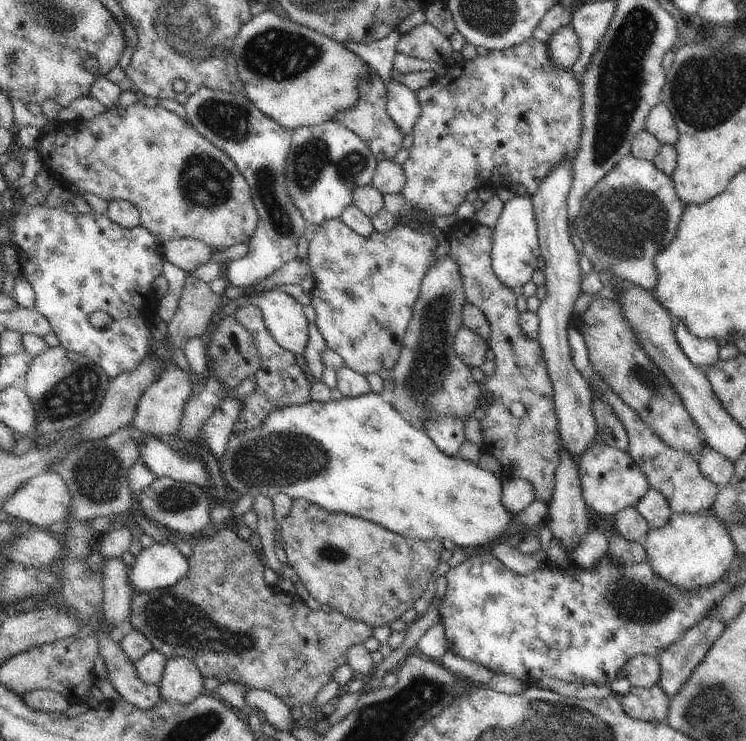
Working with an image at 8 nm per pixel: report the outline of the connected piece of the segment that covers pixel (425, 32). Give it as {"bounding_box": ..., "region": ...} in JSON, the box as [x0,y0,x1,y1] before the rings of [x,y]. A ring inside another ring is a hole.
{"bounding_box":[397,21,453,65],"region":[[[425,21],[410,32],[401,35],[397,46],[404,54],[416,56],[422,60],[434,60],[446,65],[453,62],[450,39]]]}

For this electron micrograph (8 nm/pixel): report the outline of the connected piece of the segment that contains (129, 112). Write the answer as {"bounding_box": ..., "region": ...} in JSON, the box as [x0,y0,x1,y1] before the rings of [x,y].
{"bounding_box":[37,100,258,251],"region":[[[140,100],[126,108],[110,106],[110,108],[92,119],[72,120],[70,122],[57,121],[50,131],[42,131],[37,146],[37,152],[42,159],[45,169],[53,176],[64,176],[65,180],[76,186],[78,193],[90,192],[106,201],[130,201],[139,212],[140,222],[156,237],[156,240],[163,244],[172,239],[196,239],[204,242],[216,251],[224,251],[230,246],[249,242],[249,238],[254,234],[258,224],[258,212],[256,212],[252,195],[247,180],[236,168],[234,161],[222,150],[216,148],[209,140],[206,140],[185,118],[178,116],[175,112],[170,112],[164,107],[148,107]]]}

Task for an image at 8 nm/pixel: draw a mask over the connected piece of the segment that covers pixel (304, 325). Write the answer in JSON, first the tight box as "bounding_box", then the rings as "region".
{"bounding_box":[250,290,309,354],"region":[[[279,290],[260,293],[250,302],[261,310],[266,328],[282,348],[303,354],[309,341],[309,323],[300,302]]]}

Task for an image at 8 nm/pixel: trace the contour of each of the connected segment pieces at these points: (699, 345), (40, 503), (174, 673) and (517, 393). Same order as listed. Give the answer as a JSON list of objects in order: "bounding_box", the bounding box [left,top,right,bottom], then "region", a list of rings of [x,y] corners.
[{"bounding_box":[675,322,720,367],"region":[[[676,322],[675,335],[680,348],[697,367],[712,366],[719,359],[720,342],[696,338],[682,322]]]},{"bounding_box":[3,471,72,528],"region":[[[54,471],[35,476],[4,503],[3,510],[22,525],[46,528],[71,516],[72,493],[64,479]]]},{"bounding_box":[158,657,204,705],"region":[[[186,657],[170,659],[158,684],[161,698],[185,705],[194,702],[204,694],[204,679],[192,659]]]},{"bounding_box":[448,222,561,504],"region":[[[462,222],[458,228],[462,236],[450,236],[450,252],[448,255],[457,260],[463,289],[468,303],[472,303],[484,311],[491,328],[489,348],[495,354],[496,370],[483,383],[487,396],[484,403],[485,415],[481,423],[486,450],[500,461],[504,473],[509,473],[530,482],[533,486],[535,500],[550,504],[555,487],[557,468],[560,466],[561,444],[559,441],[558,419],[555,413],[553,384],[549,377],[547,362],[539,340],[528,338],[519,325],[519,312],[516,309],[517,291],[506,286],[494,272],[491,265],[493,245],[493,229],[480,226],[476,222]]]}]

